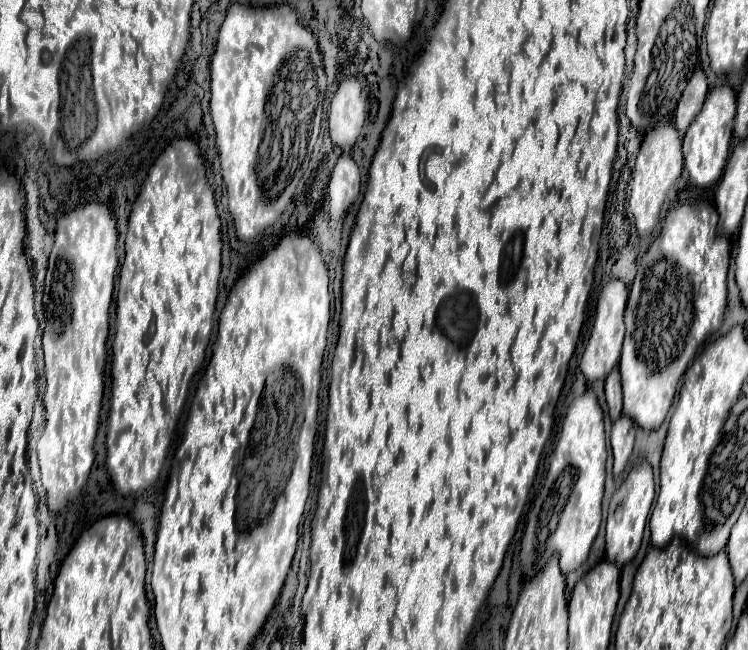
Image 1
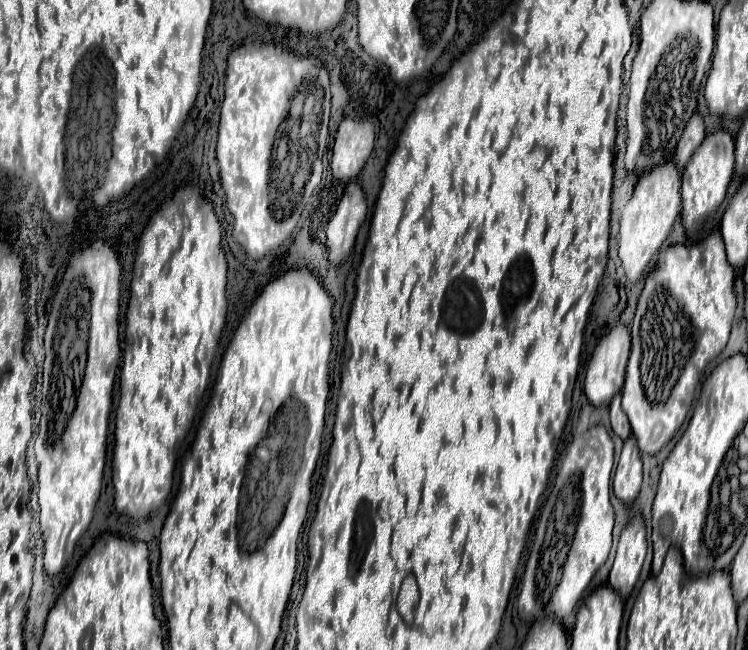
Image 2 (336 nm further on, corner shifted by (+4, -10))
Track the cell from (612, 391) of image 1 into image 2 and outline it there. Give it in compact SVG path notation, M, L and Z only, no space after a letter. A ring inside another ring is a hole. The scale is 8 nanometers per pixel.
M620 392L612 398L612 404L610 404L610 426L612 426L612 432L616 436L620 436L622 440L626 440L630 436L630 424L628 424L626 414L620 408L620 398L622 398Z

